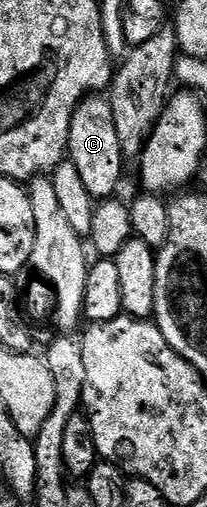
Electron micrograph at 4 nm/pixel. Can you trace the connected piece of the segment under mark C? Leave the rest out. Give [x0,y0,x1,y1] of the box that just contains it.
[67,95,123,202]

